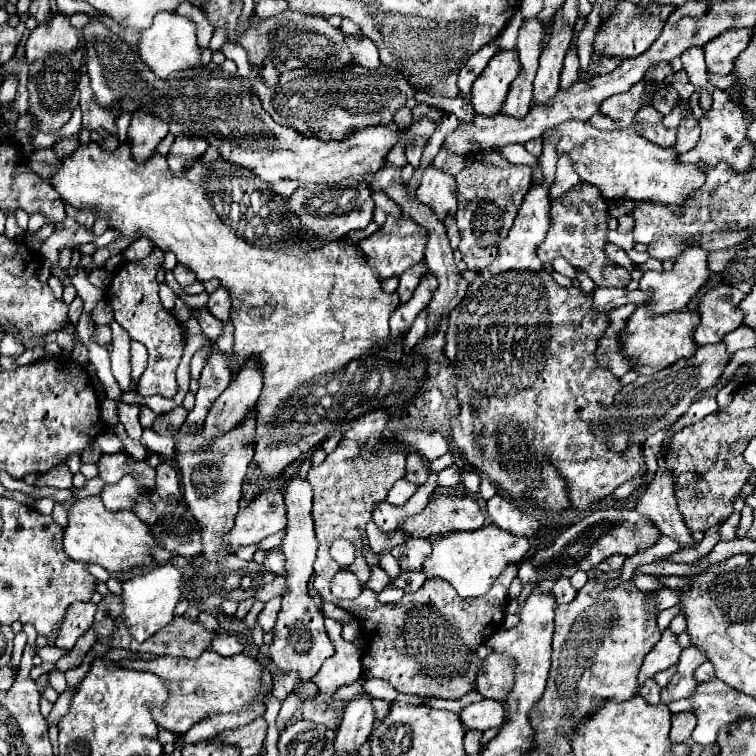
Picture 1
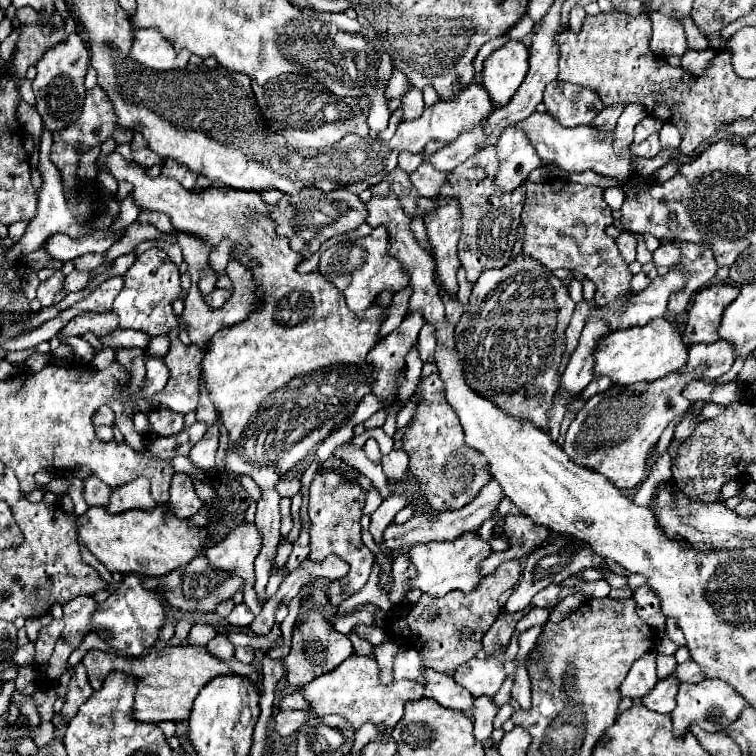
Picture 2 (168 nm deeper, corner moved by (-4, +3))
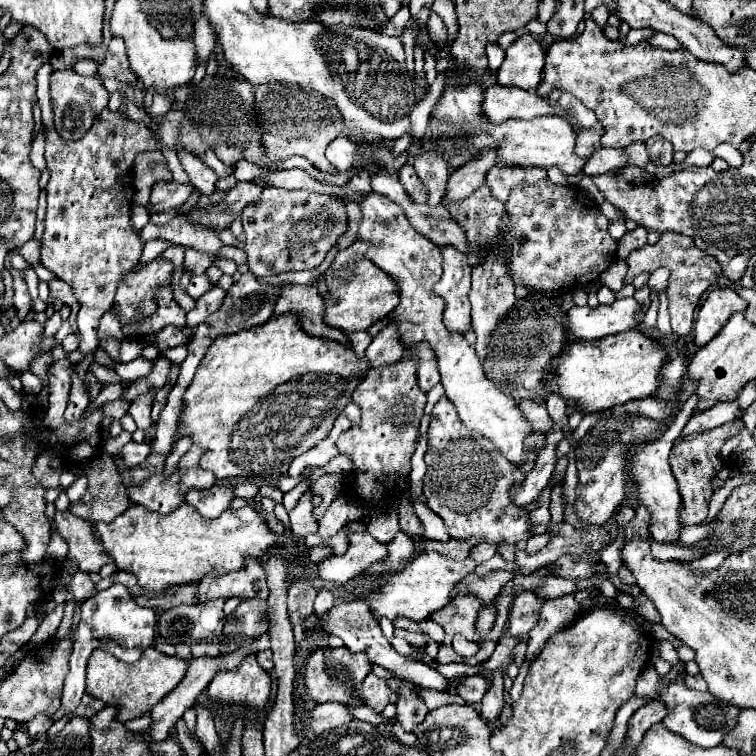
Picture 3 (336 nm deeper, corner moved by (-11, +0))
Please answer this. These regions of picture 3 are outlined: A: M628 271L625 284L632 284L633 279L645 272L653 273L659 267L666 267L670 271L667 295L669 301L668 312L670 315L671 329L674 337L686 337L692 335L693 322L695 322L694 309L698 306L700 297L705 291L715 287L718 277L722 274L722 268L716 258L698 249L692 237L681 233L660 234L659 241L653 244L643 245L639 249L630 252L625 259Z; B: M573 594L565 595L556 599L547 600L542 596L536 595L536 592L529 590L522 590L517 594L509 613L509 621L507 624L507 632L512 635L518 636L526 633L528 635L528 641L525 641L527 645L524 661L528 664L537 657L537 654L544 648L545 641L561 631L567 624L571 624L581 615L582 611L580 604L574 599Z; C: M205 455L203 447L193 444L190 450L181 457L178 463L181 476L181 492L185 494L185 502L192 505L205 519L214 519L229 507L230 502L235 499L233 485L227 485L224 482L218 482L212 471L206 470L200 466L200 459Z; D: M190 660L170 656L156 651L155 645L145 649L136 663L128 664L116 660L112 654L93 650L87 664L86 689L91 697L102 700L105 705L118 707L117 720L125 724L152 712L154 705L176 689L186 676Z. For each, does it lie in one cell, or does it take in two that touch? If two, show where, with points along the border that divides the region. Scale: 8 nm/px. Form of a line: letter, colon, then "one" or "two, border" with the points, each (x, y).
A: one
B: two, border (546, 599), (540, 609), (537, 623), (527, 634)
C: two, border (219, 482), (209, 488), (194, 487), (184, 493)
D: one

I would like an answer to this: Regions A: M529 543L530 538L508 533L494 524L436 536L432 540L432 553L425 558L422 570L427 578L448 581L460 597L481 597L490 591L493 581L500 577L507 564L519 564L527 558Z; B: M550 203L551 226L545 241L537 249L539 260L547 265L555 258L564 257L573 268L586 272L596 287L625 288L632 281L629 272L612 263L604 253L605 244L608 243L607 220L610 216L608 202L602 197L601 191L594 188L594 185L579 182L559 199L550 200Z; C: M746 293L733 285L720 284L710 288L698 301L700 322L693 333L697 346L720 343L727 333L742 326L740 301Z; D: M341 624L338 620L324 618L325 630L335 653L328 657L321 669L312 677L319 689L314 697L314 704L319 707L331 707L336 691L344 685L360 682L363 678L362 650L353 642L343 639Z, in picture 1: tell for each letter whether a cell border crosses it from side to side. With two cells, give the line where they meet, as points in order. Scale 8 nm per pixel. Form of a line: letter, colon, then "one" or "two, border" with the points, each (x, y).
A: one
B: one
C: one
D: one

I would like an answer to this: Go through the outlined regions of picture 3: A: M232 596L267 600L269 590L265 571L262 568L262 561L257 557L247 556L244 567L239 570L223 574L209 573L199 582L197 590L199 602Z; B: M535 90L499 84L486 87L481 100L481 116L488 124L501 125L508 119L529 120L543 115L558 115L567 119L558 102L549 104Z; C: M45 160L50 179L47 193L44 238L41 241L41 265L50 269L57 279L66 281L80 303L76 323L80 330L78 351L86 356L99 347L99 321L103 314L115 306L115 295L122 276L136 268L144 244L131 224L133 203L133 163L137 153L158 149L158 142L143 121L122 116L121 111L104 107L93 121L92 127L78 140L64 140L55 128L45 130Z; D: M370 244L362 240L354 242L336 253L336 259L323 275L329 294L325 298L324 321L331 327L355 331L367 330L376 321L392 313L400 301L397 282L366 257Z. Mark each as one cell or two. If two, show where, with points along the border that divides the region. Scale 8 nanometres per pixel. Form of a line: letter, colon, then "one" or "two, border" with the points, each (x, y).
A: one
B: one
C: one
D: one

